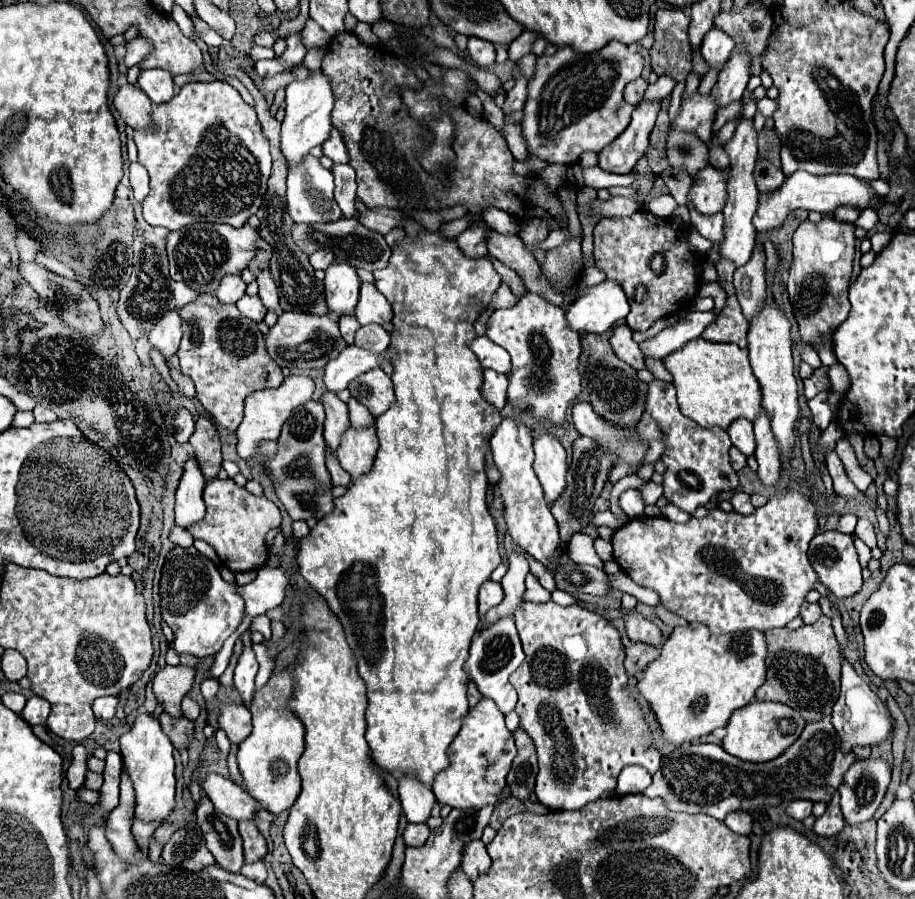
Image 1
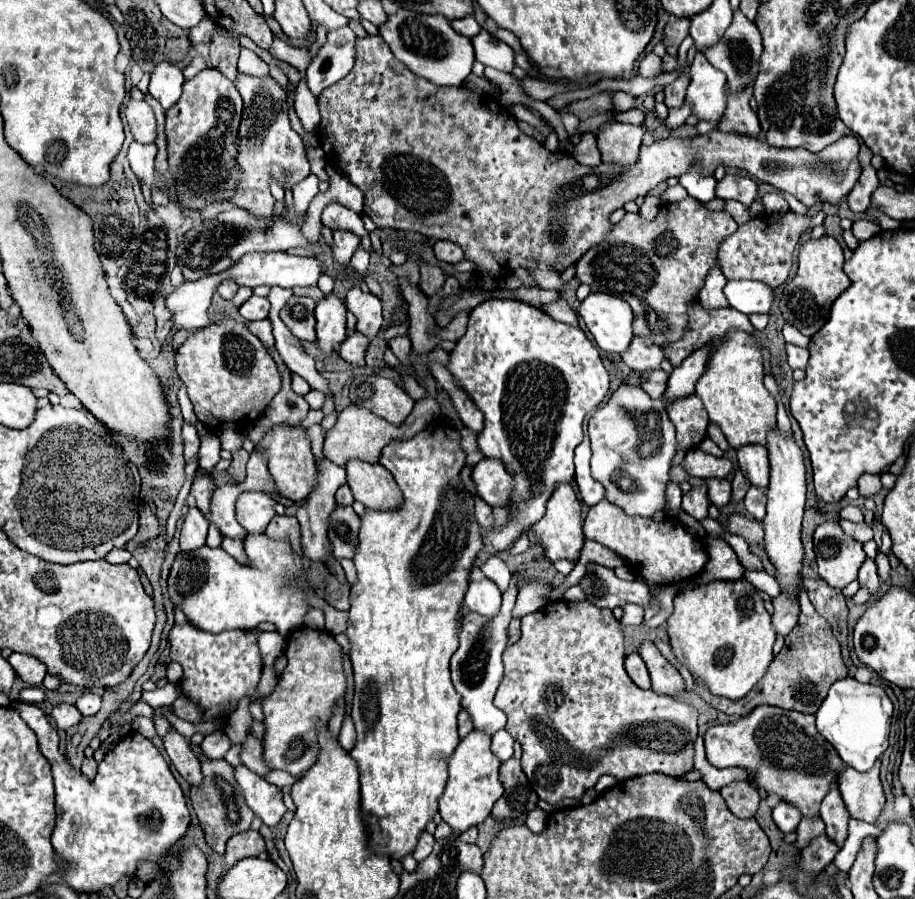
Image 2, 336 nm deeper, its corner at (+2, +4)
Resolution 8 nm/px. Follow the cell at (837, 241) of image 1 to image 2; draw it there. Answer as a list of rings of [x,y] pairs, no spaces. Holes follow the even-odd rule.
[[[820,237],[820,239],[808,239],[798,249],[798,271],[792,283],[786,283],[784,297],[780,301],[780,311],[786,319],[786,323],[794,325],[802,335],[812,337],[830,317],[830,307],[834,299],[848,289],[850,279],[842,271],[844,265],[844,253],[840,243],[834,237]]]

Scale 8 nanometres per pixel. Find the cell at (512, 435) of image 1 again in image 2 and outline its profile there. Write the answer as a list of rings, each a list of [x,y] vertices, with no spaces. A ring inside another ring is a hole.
[[[482,459],[474,471],[472,477],[476,481],[476,489],[480,497],[490,507],[508,507],[510,495],[512,495],[512,475],[506,471],[506,467],[500,463],[500,459]]]

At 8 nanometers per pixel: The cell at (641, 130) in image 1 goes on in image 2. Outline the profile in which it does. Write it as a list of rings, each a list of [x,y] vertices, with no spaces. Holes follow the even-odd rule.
[[[616,119],[608,121],[598,131],[598,149],[604,163],[630,165],[636,163],[646,125],[620,123]]]

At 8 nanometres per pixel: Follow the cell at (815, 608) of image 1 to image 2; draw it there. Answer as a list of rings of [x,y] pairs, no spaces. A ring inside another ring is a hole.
[[[780,593],[778,597],[772,599],[772,605],[774,605],[774,613],[772,613],[771,621],[774,623],[774,629],[780,635],[788,635],[796,626],[796,611],[794,609],[798,609],[798,613],[800,613],[798,603],[788,599],[784,593]]]

